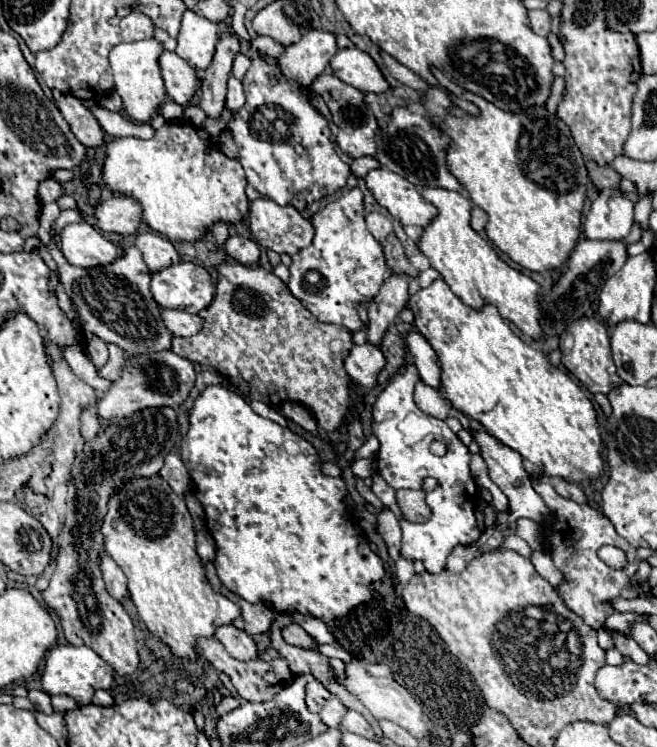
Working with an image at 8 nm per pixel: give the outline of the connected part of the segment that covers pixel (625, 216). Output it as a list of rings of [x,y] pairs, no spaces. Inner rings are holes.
[[[605,189],[593,201],[583,223],[583,233],[591,241],[621,241],[633,225],[633,203],[621,197],[619,189]]]

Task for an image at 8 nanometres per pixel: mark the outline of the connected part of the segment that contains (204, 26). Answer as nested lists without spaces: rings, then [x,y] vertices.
[[[185,11],[175,53],[193,69],[207,69],[217,45],[217,25],[193,11]]]

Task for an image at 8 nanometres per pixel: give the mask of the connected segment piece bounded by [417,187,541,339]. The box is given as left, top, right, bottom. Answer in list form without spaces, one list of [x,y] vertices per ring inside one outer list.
[[[423,187],[421,195],[425,201],[437,207],[437,217],[433,217],[429,225],[423,227],[417,247],[429,259],[431,267],[439,271],[439,275],[451,287],[451,291],[465,305],[475,309],[479,309],[485,303],[495,305],[499,309],[499,315],[515,323],[521,333],[533,339],[541,339],[537,305],[539,285],[531,277],[501,261],[495,249],[471,229],[471,199],[457,191],[447,191],[441,187]]]

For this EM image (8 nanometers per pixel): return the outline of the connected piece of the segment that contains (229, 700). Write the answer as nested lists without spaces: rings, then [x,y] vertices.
[[[224,697],[215,707],[218,716],[222,717],[239,706],[238,701],[232,697]]]

